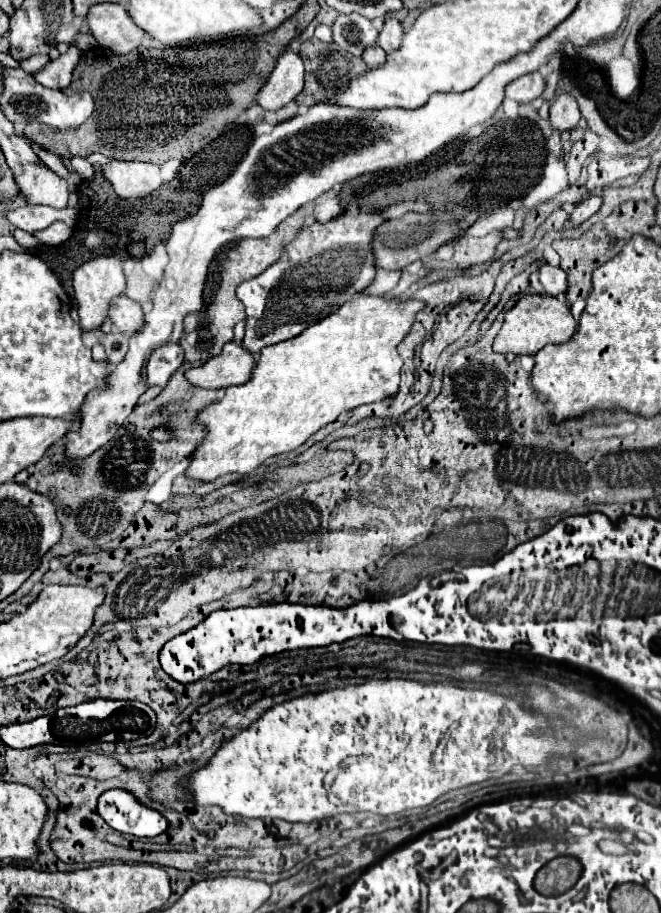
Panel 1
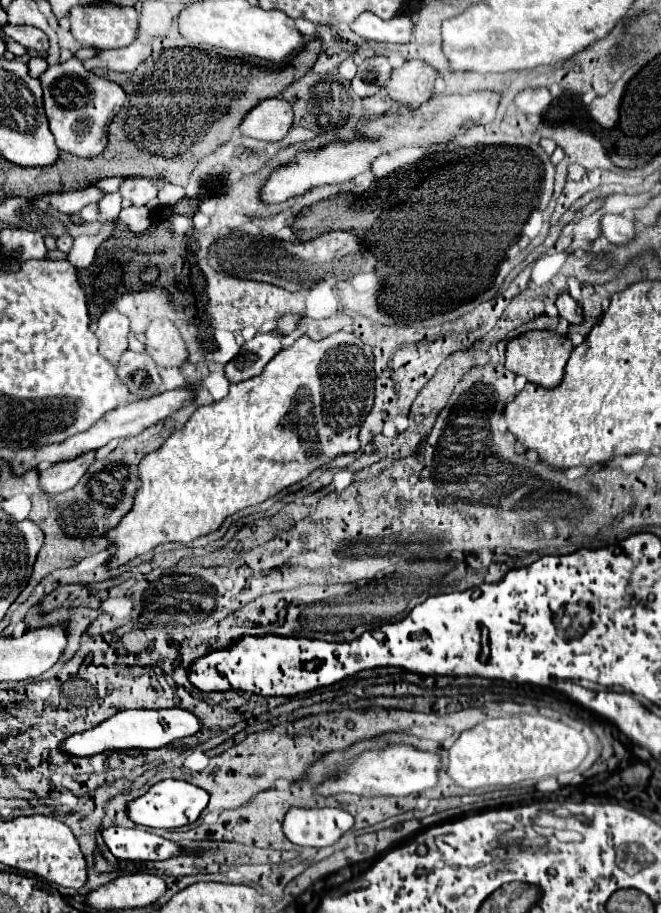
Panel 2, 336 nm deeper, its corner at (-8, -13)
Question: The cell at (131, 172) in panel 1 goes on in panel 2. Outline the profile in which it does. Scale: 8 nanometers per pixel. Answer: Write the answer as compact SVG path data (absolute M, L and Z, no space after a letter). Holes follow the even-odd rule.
M132 177L132 179L126 179L122 185L120 185L120 195L124 199L128 199L134 207L142 207L146 205L150 199L154 199L158 193L158 189L152 185L152 181L144 179L144 177Z

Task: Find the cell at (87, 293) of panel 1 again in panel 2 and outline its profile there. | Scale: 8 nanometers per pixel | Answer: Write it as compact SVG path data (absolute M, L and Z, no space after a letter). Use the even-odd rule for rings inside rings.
M116 307L106 309L98 319L96 337L100 341L100 355L118 363L120 355L128 349L128 317L122 315Z

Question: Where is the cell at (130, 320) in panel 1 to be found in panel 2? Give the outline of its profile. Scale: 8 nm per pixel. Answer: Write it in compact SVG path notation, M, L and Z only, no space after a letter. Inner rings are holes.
M154 319L148 325L146 353L158 367L180 367L188 357L178 329L168 319Z

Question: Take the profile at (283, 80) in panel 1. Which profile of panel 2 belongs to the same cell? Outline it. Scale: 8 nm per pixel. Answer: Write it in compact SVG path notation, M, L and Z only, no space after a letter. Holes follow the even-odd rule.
M270 97L260 101L242 121L242 135L260 141L280 141L292 127L292 105L282 97Z

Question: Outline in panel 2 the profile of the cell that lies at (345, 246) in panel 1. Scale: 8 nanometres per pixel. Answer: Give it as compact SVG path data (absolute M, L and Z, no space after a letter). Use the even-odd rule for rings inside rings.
M276 331L258 333L254 339L246 341L240 347L238 355L230 361L230 365L224 367L224 373L232 383L256 377L264 371L268 361L280 349L282 349L282 335L280 333L276 333Z

